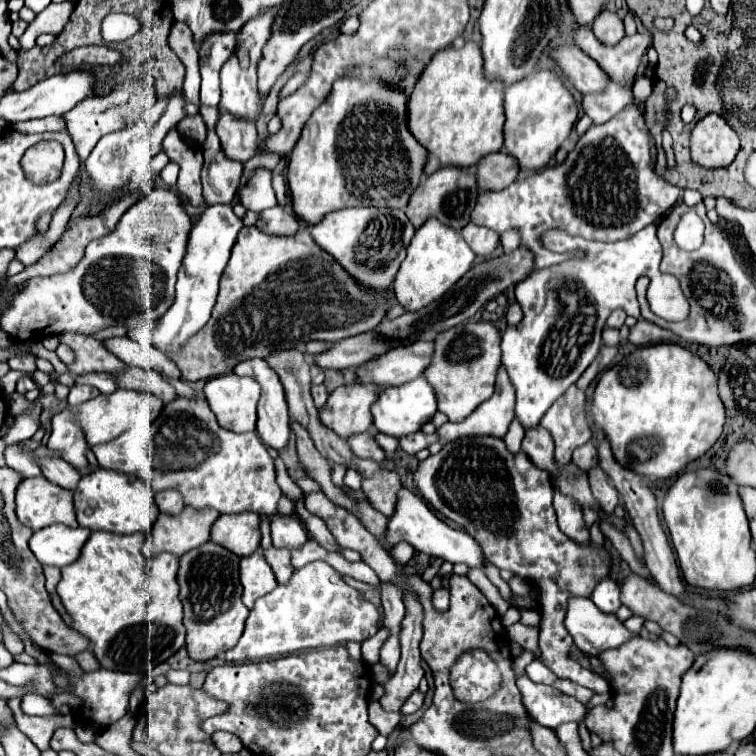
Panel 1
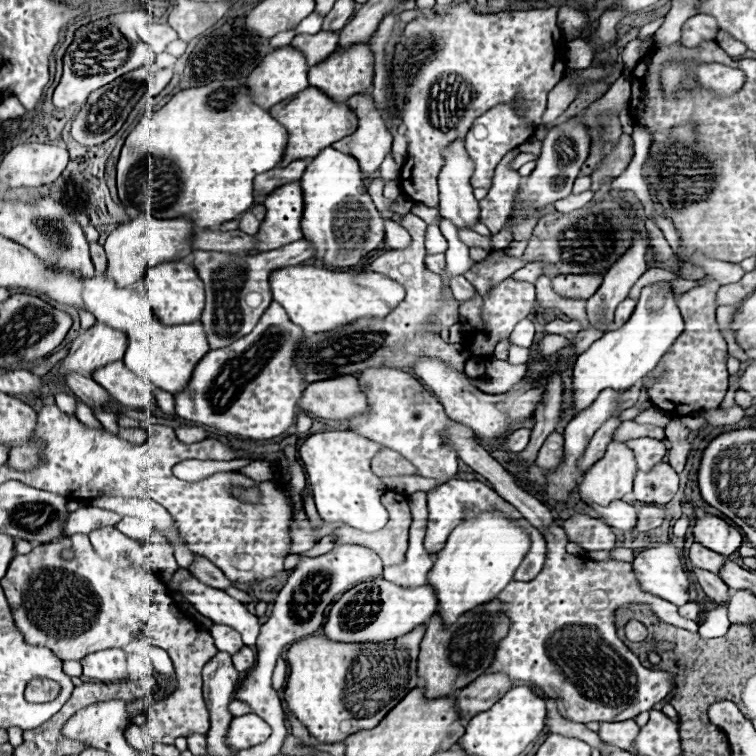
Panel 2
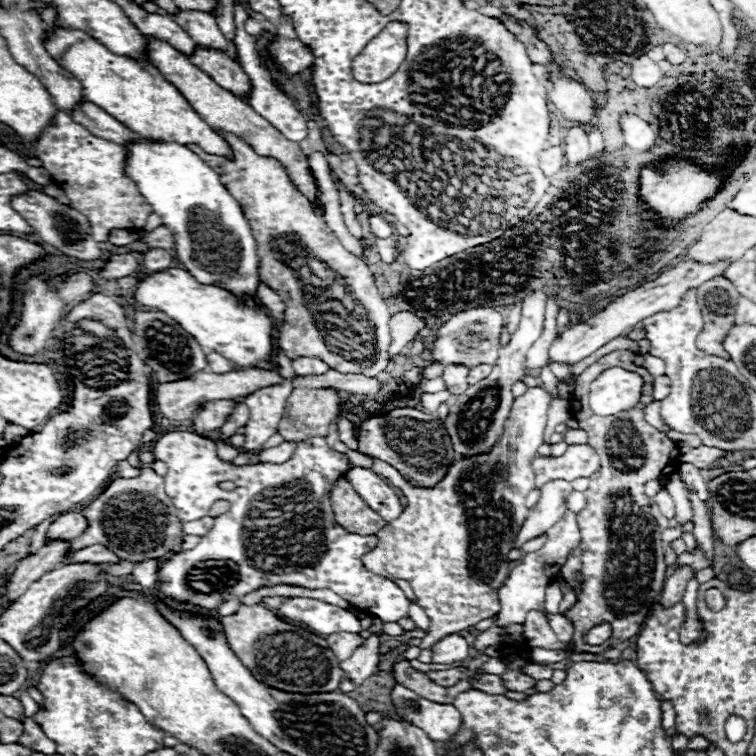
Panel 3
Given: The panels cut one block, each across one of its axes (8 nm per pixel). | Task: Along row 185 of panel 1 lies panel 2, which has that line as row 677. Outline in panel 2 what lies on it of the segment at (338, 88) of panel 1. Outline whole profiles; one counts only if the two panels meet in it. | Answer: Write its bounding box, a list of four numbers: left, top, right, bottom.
[284,624,426,744]

